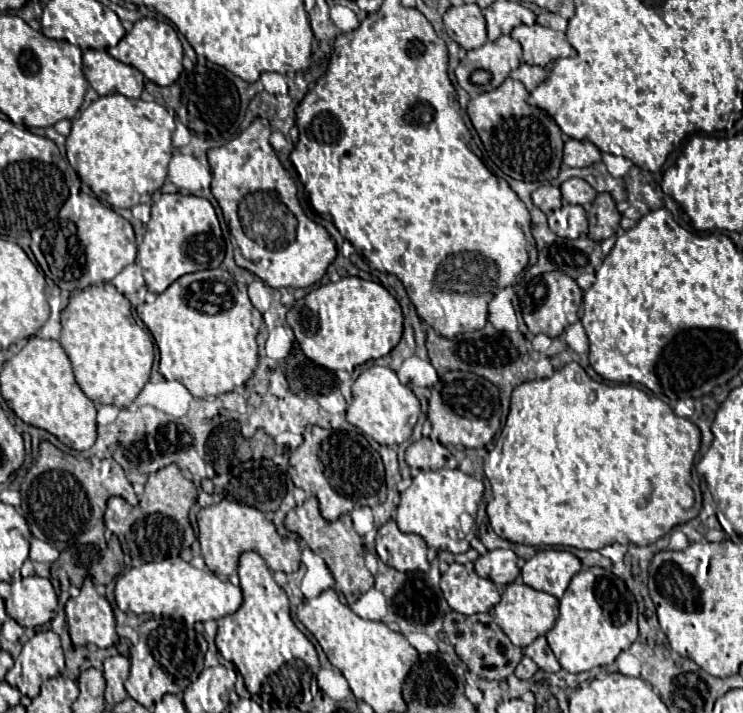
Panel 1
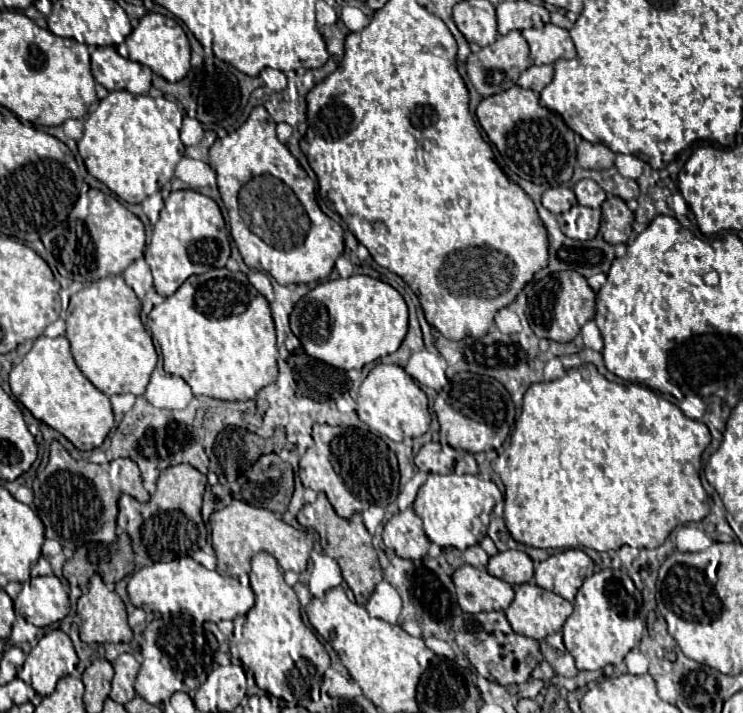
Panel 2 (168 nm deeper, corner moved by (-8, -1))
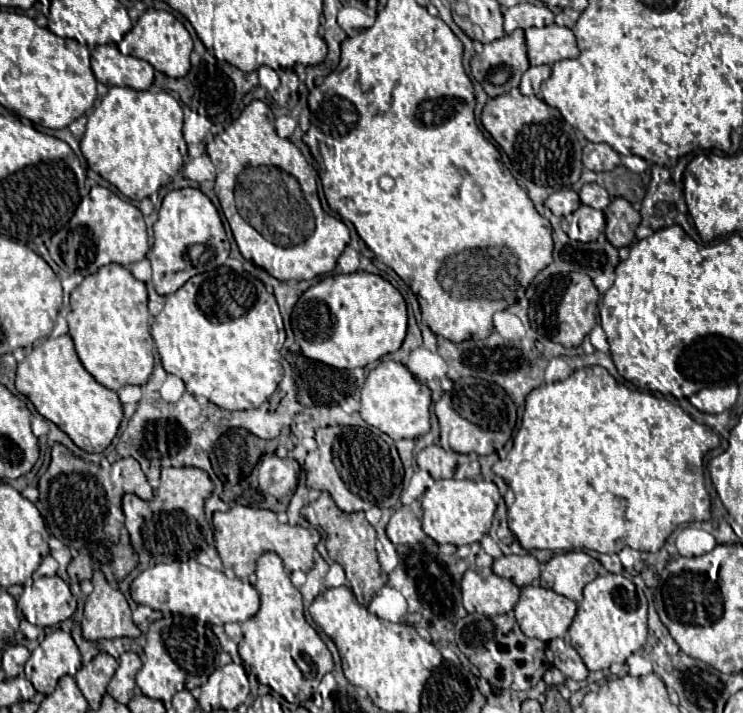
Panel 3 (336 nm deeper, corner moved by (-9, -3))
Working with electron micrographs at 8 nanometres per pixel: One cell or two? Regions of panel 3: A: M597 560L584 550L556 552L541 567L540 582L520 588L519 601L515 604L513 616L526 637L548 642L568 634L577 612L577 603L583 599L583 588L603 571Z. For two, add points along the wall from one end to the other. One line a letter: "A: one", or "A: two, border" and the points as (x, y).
A: two, border (538, 583), (558, 592), (577, 602)

